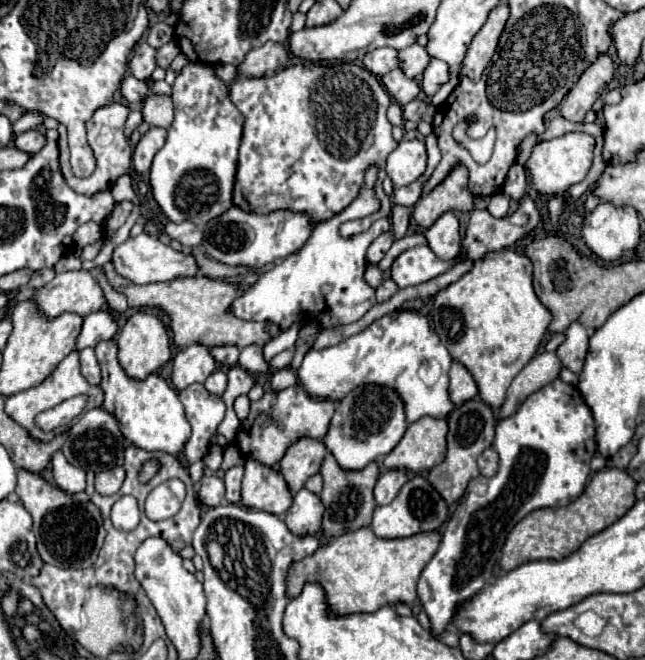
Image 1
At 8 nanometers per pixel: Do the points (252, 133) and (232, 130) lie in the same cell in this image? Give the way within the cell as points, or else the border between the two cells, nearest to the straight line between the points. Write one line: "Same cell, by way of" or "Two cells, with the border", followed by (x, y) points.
Two cells, with the border (228, 86), (229, 96), (237, 110), (241, 112), (244, 122), (243, 137), (239, 146), (237, 173), (234, 177), (232, 195), (234, 205)

